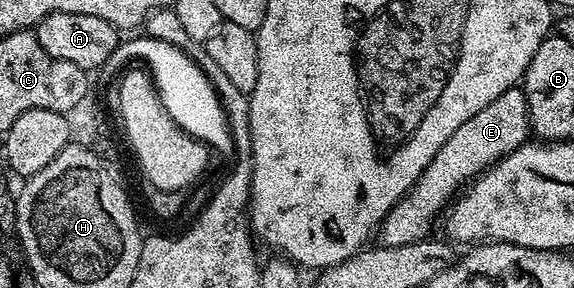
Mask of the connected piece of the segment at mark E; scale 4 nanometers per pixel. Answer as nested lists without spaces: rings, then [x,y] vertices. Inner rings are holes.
[[[518,86],[504,90],[504,94],[496,98],[496,102],[488,102],[484,110],[472,114],[472,118],[468,118],[468,122],[464,122],[464,126],[460,126],[460,130],[456,130],[456,134],[452,134],[452,138],[448,138],[444,146],[440,146],[436,158],[428,162],[418,181],[382,219],[381,243],[385,246],[404,246],[427,239],[431,235],[430,227],[433,226],[434,219],[438,215],[438,219],[443,215],[447,205],[473,181],[475,176],[481,176],[498,160],[502,160],[508,154],[512,154],[512,150],[527,143],[529,129],[530,115],[526,93]]]

